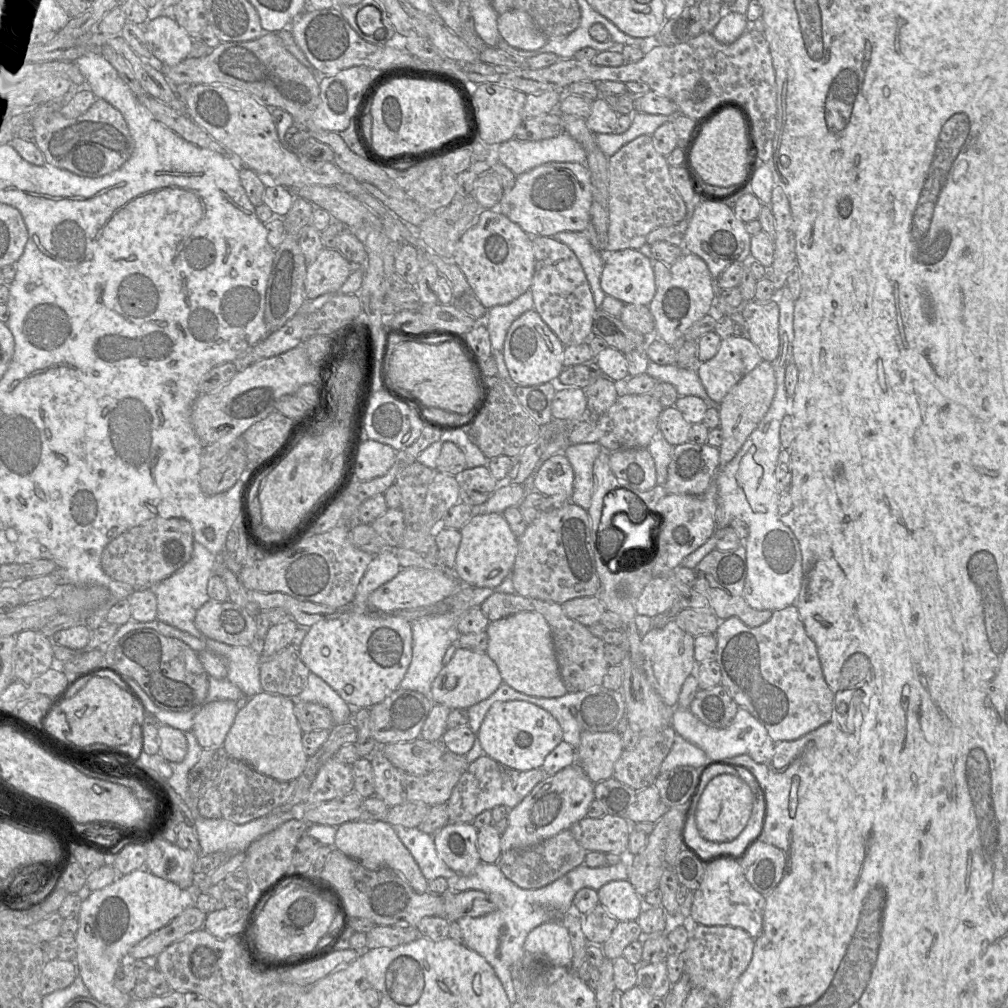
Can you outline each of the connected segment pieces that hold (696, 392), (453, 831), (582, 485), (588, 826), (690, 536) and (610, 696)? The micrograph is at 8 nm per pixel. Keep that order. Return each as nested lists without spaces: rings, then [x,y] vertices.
[[[650,361],[646,373],[659,382],[672,384],[679,397],[697,396],[708,408],[719,409],[719,404],[708,396],[697,372],[692,369],[681,368],[678,365],[658,365]]]
[[[448,822],[433,838],[439,858],[458,875],[469,875],[481,863],[477,836],[472,823]]]
[[[594,442],[569,444],[561,452],[568,458],[574,472],[570,501],[587,511],[590,507],[594,483],[593,465],[601,449],[599,442]]]
[[[606,814],[600,818],[584,817],[569,829],[576,841],[587,851],[605,854],[627,854],[632,824],[625,817]]]
[[[712,482],[702,495],[670,494],[656,505],[656,511],[664,516],[658,538],[658,553],[653,561],[653,577],[667,575],[675,571],[683,559],[703,545],[716,530],[718,489]]]
[[[502,683],[499,688],[489,698],[471,706],[468,708],[469,724],[468,726],[475,734],[475,740],[470,751],[465,755],[465,759],[470,764],[480,756],[484,755],[478,733],[480,726],[491,706],[496,702],[507,701],[526,701],[535,704],[544,710],[548,711],[559,723],[563,732],[563,741],[570,744],[572,748],[577,750],[580,744],[580,733],[582,731],[589,732],[610,732],[614,731],[625,715],[626,707],[622,694],[620,691],[613,691],[604,688],[602,685],[599,687],[591,688],[587,691],[580,691],[576,693],[567,692],[561,697],[555,698],[540,698],[535,696],[529,696],[514,690],[506,683]]]

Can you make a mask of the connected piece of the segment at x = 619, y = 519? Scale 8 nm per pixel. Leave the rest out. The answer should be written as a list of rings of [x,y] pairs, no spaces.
[[[619,512],[613,516],[612,523],[625,534],[625,540],[620,546],[622,558],[624,554],[630,553],[629,559],[637,559],[634,549],[643,549],[647,555],[652,554],[652,551],[649,550],[652,542],[650,536],[652,530],[658,526],[659,520],[657,516],[649,515],[642,524],[635,525],[625,513]]]

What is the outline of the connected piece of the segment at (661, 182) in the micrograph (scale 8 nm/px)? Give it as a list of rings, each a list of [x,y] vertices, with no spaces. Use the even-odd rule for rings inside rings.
[[[641,135],[622,146],[608,163],[608,241],[605,252],[639,250],[647,235],[661,226],[682,221],[686,204],[672,184],[666,157],[657,152],[651,135]]]

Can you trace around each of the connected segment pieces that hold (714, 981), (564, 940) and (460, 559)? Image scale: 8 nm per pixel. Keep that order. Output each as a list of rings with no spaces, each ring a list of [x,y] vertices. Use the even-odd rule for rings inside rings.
[[[699,924],[687,934],[688,942],[682,958],[691,988],[708,991],[715,996],[719,1006],[727,1006],[735,984],[751,962],[755,939],[744,929],[732,926]]]
[[[550,920],[532,929],[525,939],[524,950],[546,955],[551,966],[570,968],[573,959],[568,930],[559,920]]]
[[[501,513],[474,515],[461,531],[454,574],[464,586],[495,588],[511,575],[518,550],[518,538]]]

